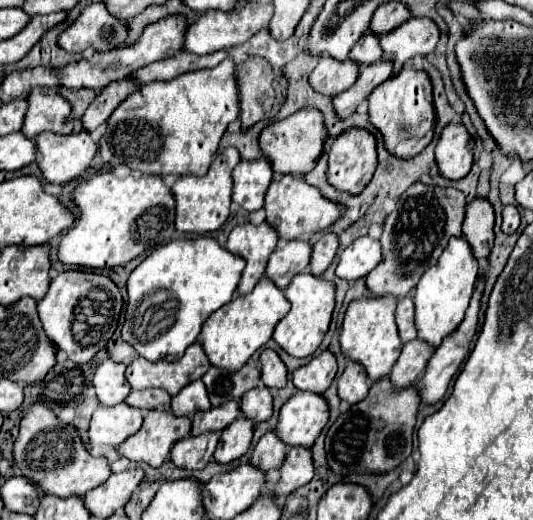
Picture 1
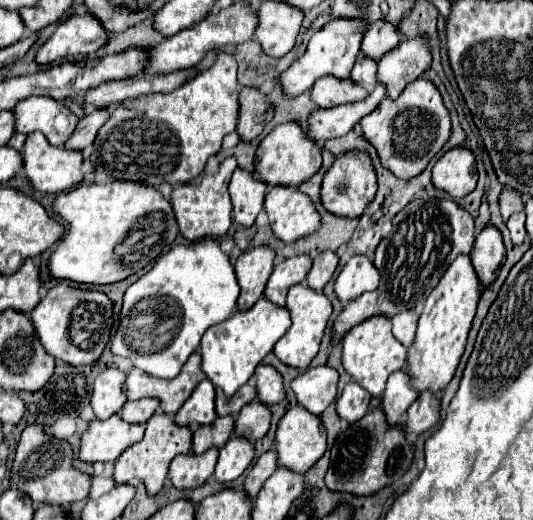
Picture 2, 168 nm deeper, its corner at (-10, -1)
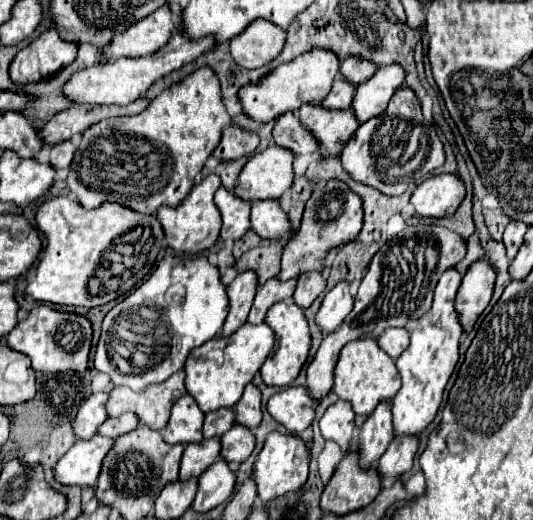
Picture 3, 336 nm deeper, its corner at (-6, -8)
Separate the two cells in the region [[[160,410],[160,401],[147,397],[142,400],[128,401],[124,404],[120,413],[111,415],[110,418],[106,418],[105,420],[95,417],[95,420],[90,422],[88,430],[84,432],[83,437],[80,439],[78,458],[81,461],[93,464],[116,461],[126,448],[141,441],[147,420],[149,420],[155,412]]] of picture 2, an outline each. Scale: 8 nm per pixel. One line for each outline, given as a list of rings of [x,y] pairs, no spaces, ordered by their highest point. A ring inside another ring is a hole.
[[[147,397],[142,400],[128,401],[120,411],[120,416],[129,423],[146,424],[147,420],[160,410],[160,401]]]
[[[120,413],[105,420],[95,417],[80,439],[78,458],[93,464],[116,461],[126,448],[141,441],[144,428],[146,424],[129,423]]]

